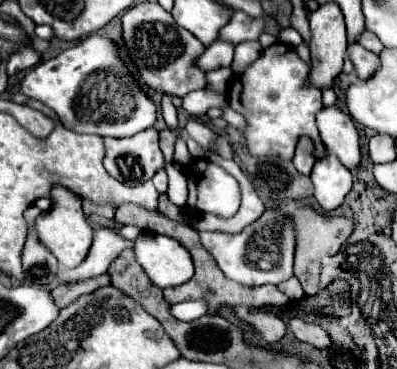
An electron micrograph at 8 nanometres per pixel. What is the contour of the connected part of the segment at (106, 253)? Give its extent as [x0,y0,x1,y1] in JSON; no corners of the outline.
[58,230,134,282]

